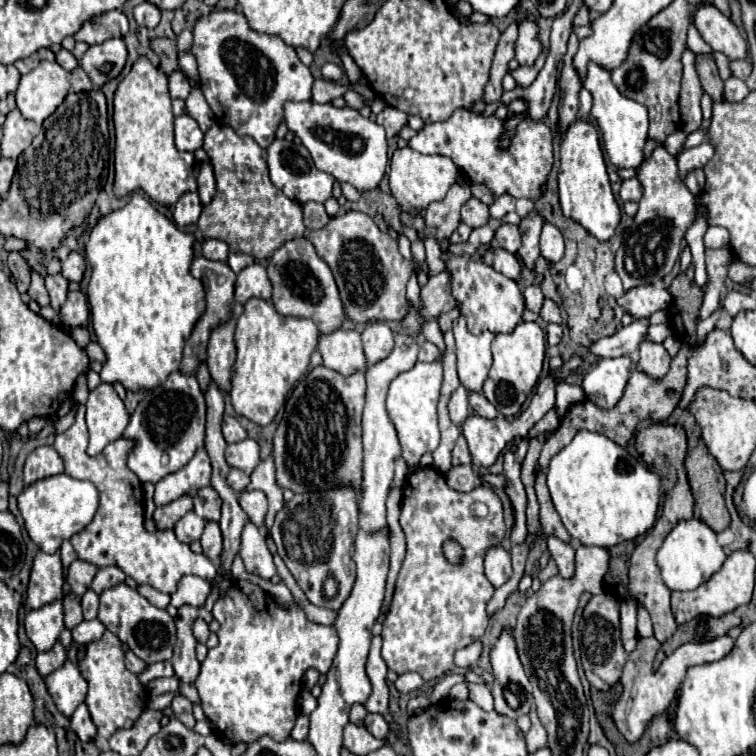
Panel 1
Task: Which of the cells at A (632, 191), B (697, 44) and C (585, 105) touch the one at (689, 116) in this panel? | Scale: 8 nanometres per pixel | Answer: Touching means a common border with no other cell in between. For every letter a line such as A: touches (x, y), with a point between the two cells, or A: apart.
A: apart
B: touches (691, 50)
C: apart

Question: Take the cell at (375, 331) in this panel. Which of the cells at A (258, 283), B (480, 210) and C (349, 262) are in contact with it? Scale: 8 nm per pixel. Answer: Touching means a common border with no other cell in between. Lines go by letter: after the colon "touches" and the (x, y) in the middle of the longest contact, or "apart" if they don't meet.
A: apart
B: apart
C: touches (379, 321)

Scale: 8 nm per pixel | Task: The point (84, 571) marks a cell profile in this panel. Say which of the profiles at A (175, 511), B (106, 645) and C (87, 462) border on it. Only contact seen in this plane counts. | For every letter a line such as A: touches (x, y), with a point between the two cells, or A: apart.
A: apart
B: apart
C: touches (88, 562)

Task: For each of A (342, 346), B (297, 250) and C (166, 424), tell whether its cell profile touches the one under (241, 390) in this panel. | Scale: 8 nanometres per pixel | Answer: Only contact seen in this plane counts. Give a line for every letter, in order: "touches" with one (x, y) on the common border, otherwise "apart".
A: touches (317, 341)
B: touches (295, 316)
C: apart

